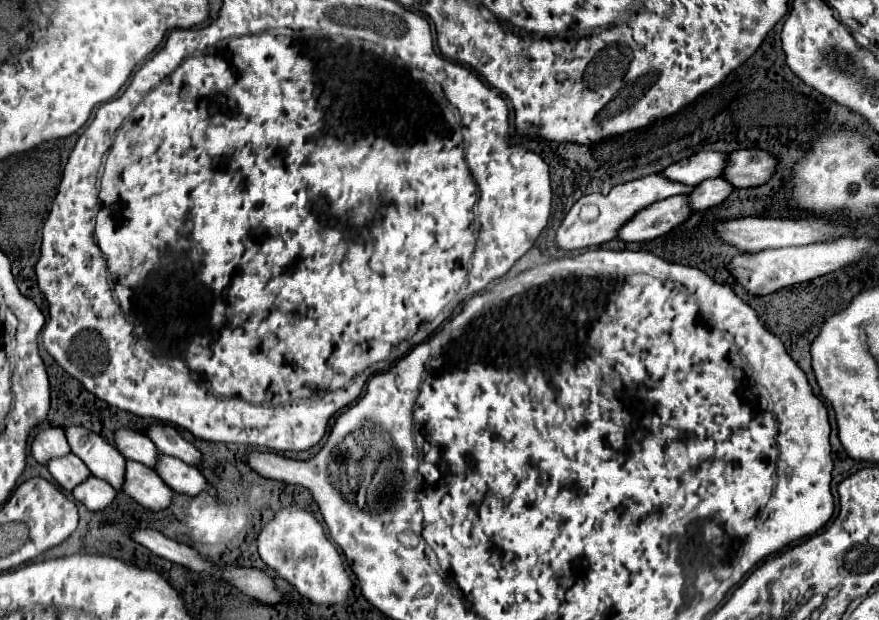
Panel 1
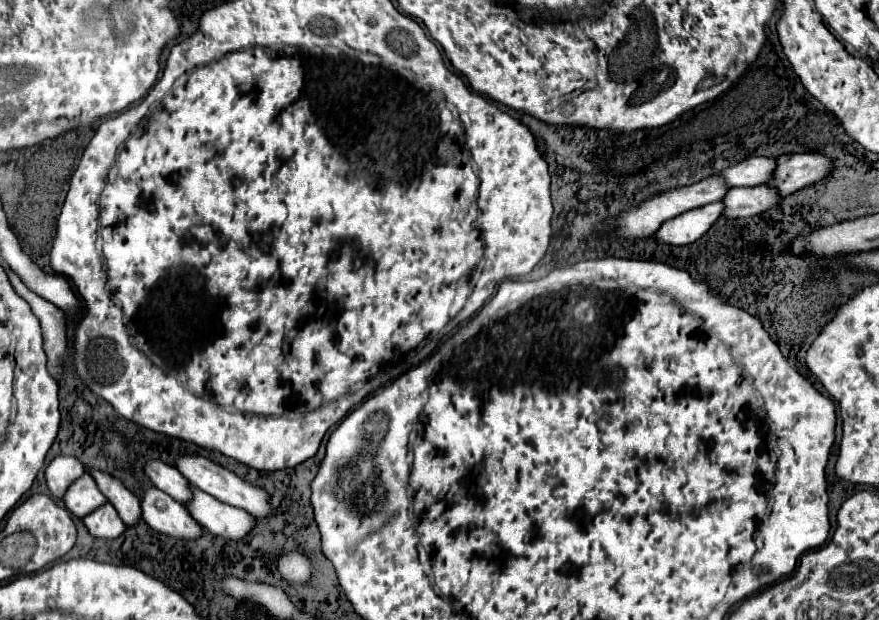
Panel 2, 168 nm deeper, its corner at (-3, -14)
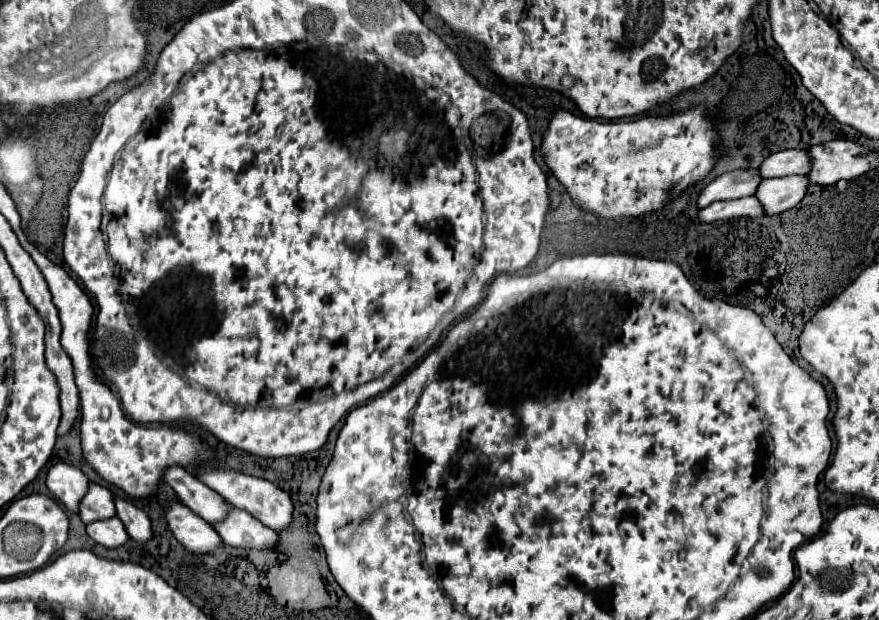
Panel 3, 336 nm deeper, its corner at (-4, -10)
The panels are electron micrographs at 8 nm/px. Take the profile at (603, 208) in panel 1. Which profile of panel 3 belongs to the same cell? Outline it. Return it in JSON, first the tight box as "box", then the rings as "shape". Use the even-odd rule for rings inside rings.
{"box":[698,170,762,208],"shape":[[[732,170],[722,176],[718,176],[714,182],[710,182],[698,196],[698,206],[706,208],[716,200],[736,200],[744,196],[752,196],[754,190],[758,190],[762,182],[762,176],[758,170]]]}

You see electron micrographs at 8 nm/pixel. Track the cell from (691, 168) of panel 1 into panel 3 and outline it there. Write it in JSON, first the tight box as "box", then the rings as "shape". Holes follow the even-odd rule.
{"box":[760,150,810,178],"shape":[[[782,150],[782,152],[768,156],[760,164],[762,178],[790,176],[790,174],[806,176],[808,170],[810,170],[810,152],[808,150]]]}

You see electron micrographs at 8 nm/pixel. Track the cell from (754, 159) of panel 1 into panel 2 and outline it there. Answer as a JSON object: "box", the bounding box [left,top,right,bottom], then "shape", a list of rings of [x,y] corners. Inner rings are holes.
{"box":[769,154,831,196],"shape":[[[789,154],[779,156],[773,170],[769,188],[775,188],[781,196],[789,196],[799,188],[805,188],[821,180],[829,172],[831,160],[823,154]]]}

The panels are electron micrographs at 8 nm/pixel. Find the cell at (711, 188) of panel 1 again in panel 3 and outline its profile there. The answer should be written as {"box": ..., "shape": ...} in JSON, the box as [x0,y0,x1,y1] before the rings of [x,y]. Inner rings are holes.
{"box":[756,176,810,214],"shape":[[[784,176],[784,178],[768,178],[762,180],[756,196],[760,198],[766,214],[782,214],[794,208],[808,192],[810,182],[806,176]]]}

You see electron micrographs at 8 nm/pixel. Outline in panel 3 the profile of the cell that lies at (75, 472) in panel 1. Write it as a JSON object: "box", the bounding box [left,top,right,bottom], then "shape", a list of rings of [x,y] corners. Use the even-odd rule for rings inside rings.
{"box":[80,484,116,524],"shape":[[[90,484],[88,494],[80,502],[82,522],[90,524],[90,522],[96,522],[96,520],[108,520],[112,516],[116,516],[114,494],[100,484]]]}

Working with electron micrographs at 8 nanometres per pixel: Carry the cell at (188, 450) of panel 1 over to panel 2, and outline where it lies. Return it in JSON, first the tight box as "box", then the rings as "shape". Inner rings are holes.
{"box":[175,456,271,518],"shape":[[[177,456],[175,458],[175,468],[197,488],[201,488],[203,492],[215,496],[217,500],[225,502],[225,504],[233,504],[237,508],[243,508],[247,512],[251,512],[251,516],[255,518],[263,518],[267,514],[271,514],[271,506],[267,502],[267,494],[261,488],[255,488],[251,484],[247,484],[245,480],[241,480],[239,476],[235,476],[233,472],[225,470],[223,466],[211,462],[209,458],[203,456]]]}

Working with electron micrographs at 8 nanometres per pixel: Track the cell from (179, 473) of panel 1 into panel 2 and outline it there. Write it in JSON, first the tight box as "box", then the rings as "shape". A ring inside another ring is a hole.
{"box":[185,486,253,540],"shape":[[[191,486],[191,500],[185,502],[189,514],[211,534],[227,540],[241,540],[253,528],[253,516],[241,508],[229,506],[211,494]]]}

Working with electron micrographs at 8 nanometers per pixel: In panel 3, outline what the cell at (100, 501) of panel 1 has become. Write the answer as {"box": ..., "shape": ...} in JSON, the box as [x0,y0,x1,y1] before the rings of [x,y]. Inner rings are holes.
{"box":[86,516,128,548],"shape":[[[116,516],[110,520],[98,520],[98,522],[88,524],[86,532],[94,542],[102,544],[104,548],[118,548],[128,542],[128,534],[126,534],[120,518],[116,518]]]}

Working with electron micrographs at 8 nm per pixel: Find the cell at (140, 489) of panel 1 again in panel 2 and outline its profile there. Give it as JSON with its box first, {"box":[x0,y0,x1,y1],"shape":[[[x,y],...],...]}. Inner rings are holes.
{"box":[141,486,203,540],"shape":[[[153,486],[143,492],[141,510],[143,510],[143,520],[155,532],[183,540],[193,540],[203,532],[185,506],[181,506],[177,500],[173,500],[171,496]]]}

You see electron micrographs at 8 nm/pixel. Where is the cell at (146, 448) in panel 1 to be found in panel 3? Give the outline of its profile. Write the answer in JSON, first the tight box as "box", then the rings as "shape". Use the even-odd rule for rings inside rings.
{"box":[166,466,232,524],"shape":[[[180,466],[166,470],[166,482],[174,488],[180,502],[188,506],[192,512],[196,512],[200,518],[204,518],[208,524],[222,522],[222,518],[232,510],[228,502],[220,494],[216,494],[212,488],[202,484],[194,474],[186,472],[184,468],[176,470]]]}

